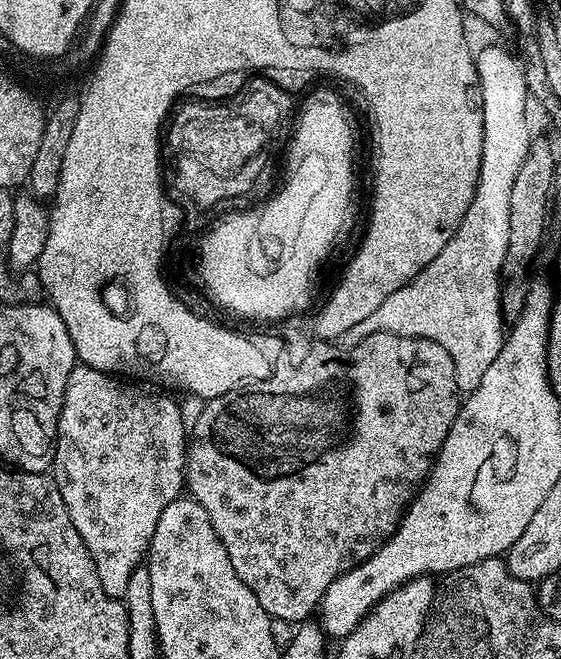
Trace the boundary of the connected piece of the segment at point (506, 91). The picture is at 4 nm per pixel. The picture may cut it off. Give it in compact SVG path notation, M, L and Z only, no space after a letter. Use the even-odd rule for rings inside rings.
M488 44L481 52L475 53L476 83L482 90L482 114L484 115L484 141L482 142L482 166L478 174L478 186L474 194L474 202L470 202L470 210L466 210L466 218L462 218L462 226L442 246L438 258L430 262L430 266L422 269L406 286L394 290L374 314L370 314L363 322L358 322L350 330L345 330L338 341L342 348L358 346L370 334L389 332L399 336L426 338L430 342L438 342L446 354L450 354L450 362L454 362L454 378L461 393L474 391L478 382L482 382L486 370L498 358L498 350L502 350L506 335L506 321L500 312L500 290L502 287L501 272L503 259L506 258L509 241L510 190L513 189L514 178L521 169L522 162L530 150L534 132L528 129L528 102L530 95L524 77L523 63L514 55L496 44Z

